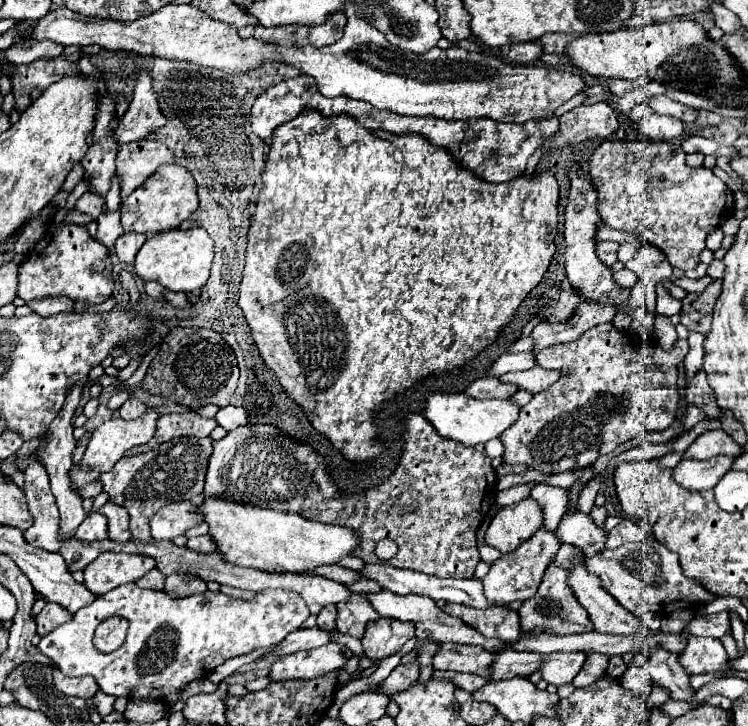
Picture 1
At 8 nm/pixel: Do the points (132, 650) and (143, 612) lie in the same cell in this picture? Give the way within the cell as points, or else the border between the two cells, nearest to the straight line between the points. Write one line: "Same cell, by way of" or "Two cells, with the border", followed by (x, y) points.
Same cell, by way of (153, 619)

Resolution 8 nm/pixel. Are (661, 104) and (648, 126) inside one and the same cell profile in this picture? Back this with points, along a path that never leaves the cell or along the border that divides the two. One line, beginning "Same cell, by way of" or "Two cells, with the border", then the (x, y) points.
Two cells, with the border (655, 114), (670, 115), (675, 119), (680, 119), (685, 124)

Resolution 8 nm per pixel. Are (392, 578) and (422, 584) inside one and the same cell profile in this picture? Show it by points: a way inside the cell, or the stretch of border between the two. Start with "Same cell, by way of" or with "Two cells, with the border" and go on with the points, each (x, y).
Same cell, by way of (407, 578)

